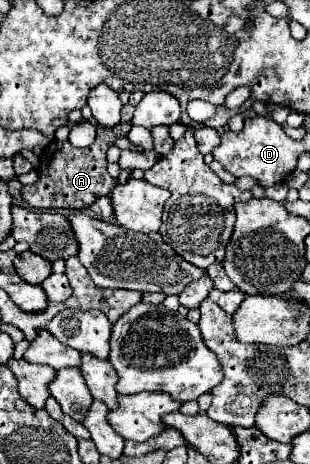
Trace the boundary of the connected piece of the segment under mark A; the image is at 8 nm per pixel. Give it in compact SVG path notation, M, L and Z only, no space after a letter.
M98 126L96 142L90 148L76 148L70 142L50 142L40 156L40 178L32 186L24 186L24 202L30 208L72 208L82 210L88 208L98 196L108 196L116 186L116 180L108 174L106 166L106 150L114 144L116 134L114 128Z

